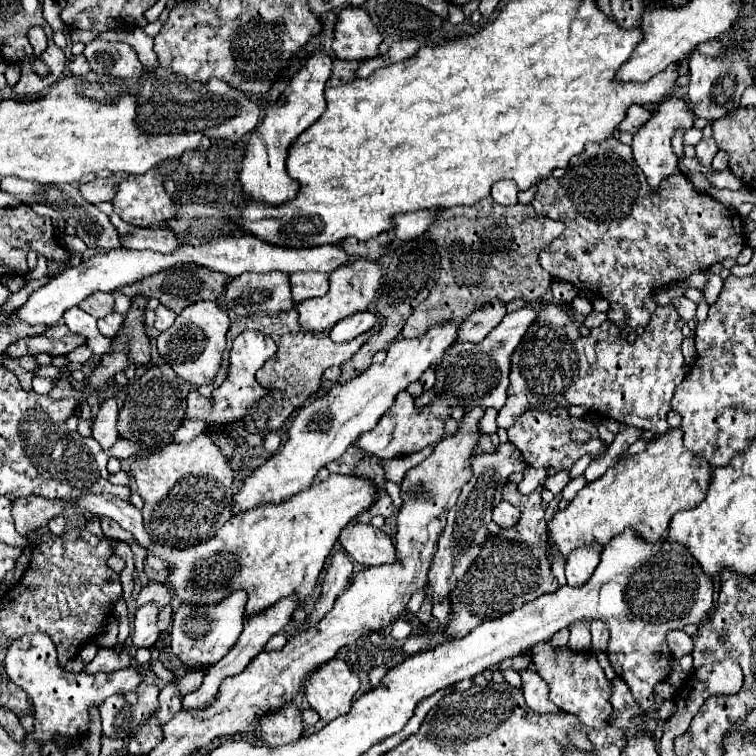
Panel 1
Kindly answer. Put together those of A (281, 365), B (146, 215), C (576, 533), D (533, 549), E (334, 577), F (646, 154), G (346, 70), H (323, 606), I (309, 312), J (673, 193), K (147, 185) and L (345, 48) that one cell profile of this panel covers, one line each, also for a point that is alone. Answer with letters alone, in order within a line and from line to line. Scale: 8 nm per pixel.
A
B K
C
D
E H
F
G
I
J
L

